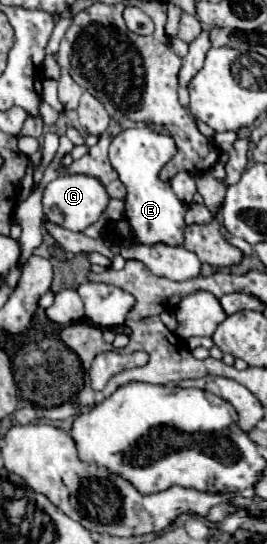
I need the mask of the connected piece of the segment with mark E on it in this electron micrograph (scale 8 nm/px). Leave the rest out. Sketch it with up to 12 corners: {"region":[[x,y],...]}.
{"region":[[126,129],[110,163],[136,239],[184,245],[186,205],[160,169],[174,139]]}

